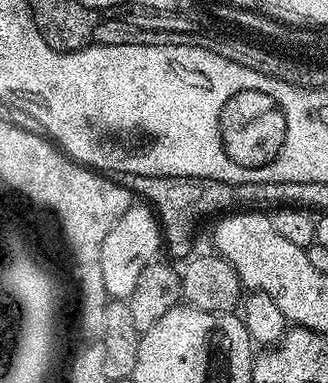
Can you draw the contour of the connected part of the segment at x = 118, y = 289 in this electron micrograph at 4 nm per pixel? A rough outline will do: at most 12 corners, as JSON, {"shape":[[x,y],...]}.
{"shape":[[133,203],[102,242],[102,286],[127,301],[157,259],[155,212]]}

